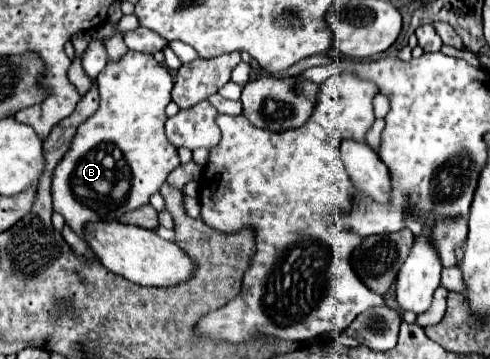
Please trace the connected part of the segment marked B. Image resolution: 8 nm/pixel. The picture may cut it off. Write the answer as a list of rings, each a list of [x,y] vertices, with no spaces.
[[[129,49],[119,61],[107,61],[105,69],[97,77],[101,103],[95,115],[91,115],[81,127],[77,129],[75,137],[71,139],[69,151],[61,159],[61,163],[53,171],[53,209],[65,217],[65,223],[83,237],[83,229],[87,223],[95,221],[117,221],[123,213],[137,209],[149,203],[153,193],[165,183],[165,177],[181,163],[177,149],[165,137],[165,107],[171,101],[171,87],[173,79],[169,71],[155,61],[153,55],[145,55],[139,51]]]

